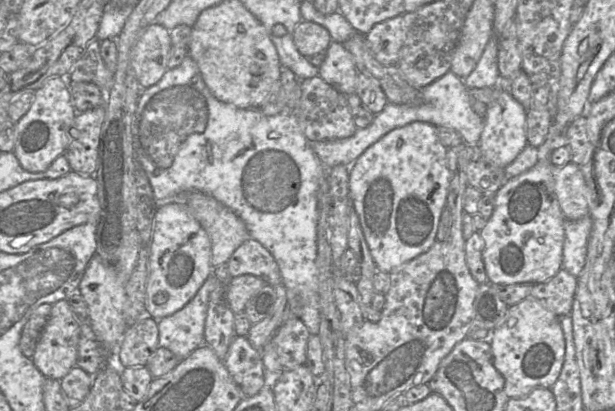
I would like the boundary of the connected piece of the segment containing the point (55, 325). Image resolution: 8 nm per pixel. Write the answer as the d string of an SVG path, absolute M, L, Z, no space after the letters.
M64 299L53 304L32 356L34 365L46 378L61 380L76 366L80 334L80 323L69 302Z

